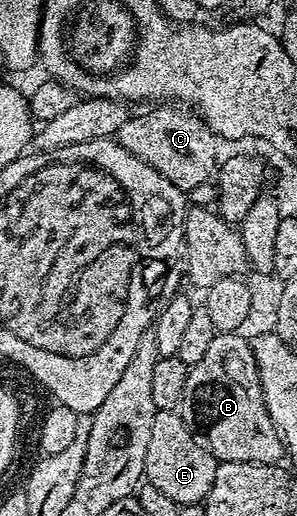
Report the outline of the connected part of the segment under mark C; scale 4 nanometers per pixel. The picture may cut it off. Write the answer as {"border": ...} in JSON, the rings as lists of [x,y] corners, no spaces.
{"border":[[[156,104],[145,110],[148,110],[145,114],[129,116],[126,124],[118,128],[115,141],[126,148],[126,152],[138,156],[138,160],[150,164],[150,168],[170,180],[174,188],[191,192],[198,184],[209,181],[218,169],[221,143],[204,119],[195,110],[180,104]]]}

